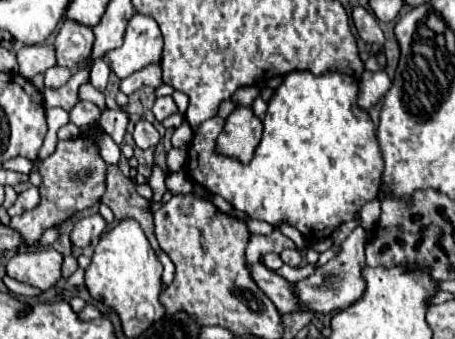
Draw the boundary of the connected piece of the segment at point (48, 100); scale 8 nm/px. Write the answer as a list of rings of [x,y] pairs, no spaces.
[[[79,70],[73,74],[73,78],[57,88],[57,90],[49,90],[45,88],[43,90],[43,98],[45,98],[45,108],[51,108],[51,106],[59,106],[63,110],[71,110],[75,104],[77,104],[77,88],[83,84],[83,82],[89,82],[89,74],[85,74],[85,70]]]

